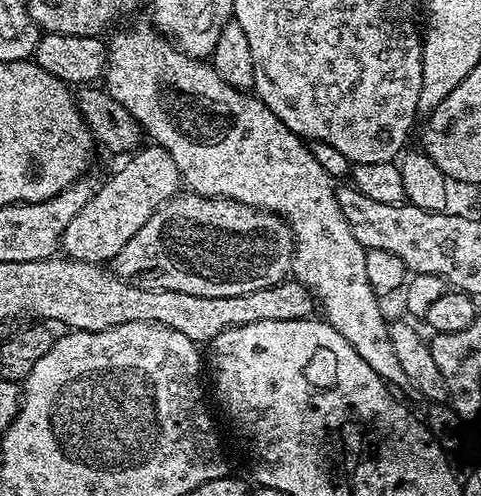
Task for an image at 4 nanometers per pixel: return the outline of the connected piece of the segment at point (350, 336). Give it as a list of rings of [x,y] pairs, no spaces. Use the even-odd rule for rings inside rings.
[[[141,22],[130,30],[118,29],[108,43],[109,65],[103,75],[110,96],[119,100],[131,116],[149,134],[156,145],[164,148],[175,160],[184,185],[194,194],[208,198],[230,198],[253,206],[256,210],[271,210],[289,223],[293,237],[293,268],[296,281],[302,282],[319,303],[324,321],[329,323],[359,356],[386,382],[405,386],[408,378],[395,352],[389,335],[390,323],[381,315],[378,295],[367,284],[365,247],[351,236],[351,228],[339,208],[334,179],[323,170],[309,151],[306,139],[300,138],[261,99],[227,84],[223,76],[208,61],[193,58],[180,46],[166,38],[156,25]]]

